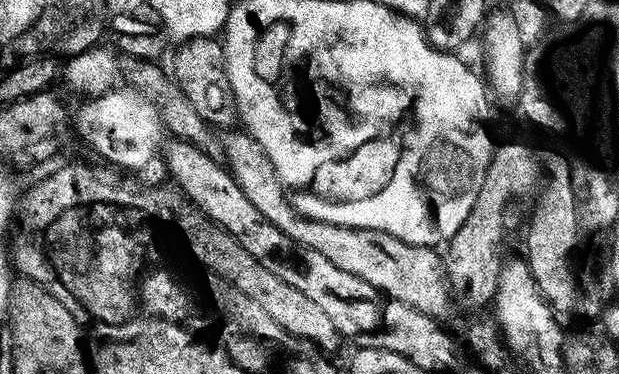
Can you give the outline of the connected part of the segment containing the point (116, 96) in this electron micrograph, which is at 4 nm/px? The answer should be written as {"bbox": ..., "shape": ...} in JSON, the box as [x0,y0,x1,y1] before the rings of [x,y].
{"bbox":[74,87,164,171],"shape":[[[130,87],[123,88],[110,89],[98,97],[85,100],[83,102],[84,105],[77,111],[76,115],[74,113],[74,129],[75,132],[77,129],[79,135],[100,156],[118,166],[115,168],[127,171],[126,169],[140,169],[146,166],[153,159],[157,151],[159,154],[162,145],[160,139],[164,133],[164,128],[160,118],[158,118],[156,109],[149,102],[146,102],[139,92]]]}

